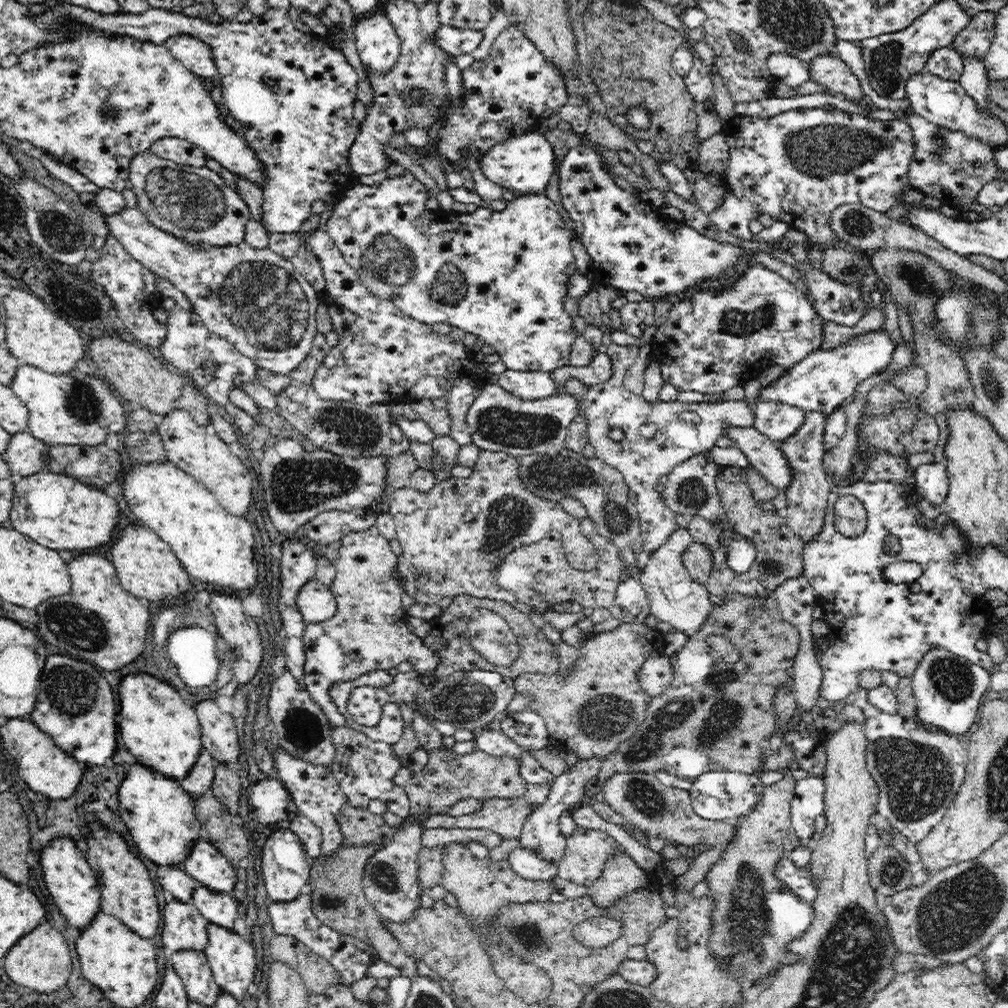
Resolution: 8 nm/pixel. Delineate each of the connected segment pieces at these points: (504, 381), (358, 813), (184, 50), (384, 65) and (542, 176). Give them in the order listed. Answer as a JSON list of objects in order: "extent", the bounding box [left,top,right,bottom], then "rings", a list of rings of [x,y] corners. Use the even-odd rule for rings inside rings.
[{"extent":[498,369,556,400],"rings":[[[506,369],[499,374],[498,385],[524,400],[538,400],[556,394],[555,381],[547,372],[520,372]]]},{"extent":[336,802,395,847],"rings":[[[349,802],[342,806],[336,822],[343,834],[344,846],[348,847],[368,843],[385,846],[392,842],[395,835],[382,815],[371,813],[369,808],[355,808]]]},{"extent":[164,33,217,79],"rings":[[[180,33],[170,36],[164,45],[172,53],[172,57],[180,61],[197,77],[204,79],[217,77],[213,52],[203,40]]]},{"extent":[353,8,400,72],"rings":[[[379,8],[366,17],[356,18],[354,24],[353,33],[363,66],[371,68],[372,72],[388,72],[400,56],[400,37],[396,34],[391,20],[388,20],[386,13]]]},{"extent":[481,133,555,195],"rings":[[[529,133],[509,138],[490,148],[481,158],[481,170],[488,180],[517,195],[543,194],[555,171],[553,147],[544,135]]]}]

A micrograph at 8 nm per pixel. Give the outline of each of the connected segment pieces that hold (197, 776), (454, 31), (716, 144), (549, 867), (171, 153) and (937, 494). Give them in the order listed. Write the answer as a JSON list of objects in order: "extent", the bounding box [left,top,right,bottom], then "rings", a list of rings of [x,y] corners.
[{"extent":[179,747,215,800],"rings":[[[204,747],[200,749],[200,756],[196,759],[190,772],[179,783],[188,791],[188,795],[195,800],[211,790],[215,777],[215,762]]]},{"extent":[434,25,483,57],"rings":[[[442,25],[435,32],[434,41],[442,50],[455,57],[458,54],[471,54],[482,42],[483,36],[482,30]]]},{"extent":[698,132,729,175],"rings":[[[723,132],[702,141],[698,152],[698,171],[723,175],[729,162],[729,145]]]},{"extent":[507,847,558,880],"rings":[[[517,847],[507,859],[514,871],[526,880],[551,880],[558,874],[557,865],[544,860],[535,848]]]},{"extent":[148,137,208,168],"rings":[[[172,137],[154,142],[148,151],[164,160],[172,160],[172,163],[184,164],[195,168],[203,168],[208,158],[198,146],[186,140]]]},{"extent":[913,462,947,505],"rings":[[[936,462],[922,464],[915,468],[913,478],[918,494],[923,495],[932,505],[940,505],[947,499],[947,467]]]}]

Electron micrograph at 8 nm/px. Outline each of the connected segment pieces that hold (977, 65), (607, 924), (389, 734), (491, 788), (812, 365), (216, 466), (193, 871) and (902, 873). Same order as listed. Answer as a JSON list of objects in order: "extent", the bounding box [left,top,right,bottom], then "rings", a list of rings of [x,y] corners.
[{"extent":[959,56,990,112],"rings":[[[962,56],[964,68],[961,70],[959,83],[965,88],[968,96],[971,96],[979,108],[983,108],[985,112],[989,112],[986,108],[986,100],[988,96],[988,86],[990,80],[987,77],[984,61],[976,56]]]},{"extent":[574,916,620,948],"rings":[[[608,916],[592,917],[577,924],[574,935],[584,946],[602,948],[620,938],[620,923]]]},{"extent":[355,703,404,745],"rings":[[[386,703],[379,723],[375,727],[355,725],[358,732],[364,733],[375,742],[387,743],[390,745],[400,742],[400,737],[404,732],[404,718],[396,703]]]},{"extent":[402,747,527,816],"rings":[[[446,747],[428,751],[429,762],[423,770],[413,773],[402,789],[409,798],[410,814],[432,816],[444,814],[458,800],[477,798],[516,798],[527,789],[527,782],[521,777],[520,763],[512,757],[494,757],[479,749],[470,754],[458,754]]]},{"extent":[760,331,896,413],"rings":[[[869,331],[864,336],[858,335],[850,344],[840,346],[836,350],[816,350],[785,370],[785,373],[760,392],[760,400],[789,404],[803,409],[804,412],[832,413],[852,396],[856,386],[874,373],[881,372],[891,364],[896,345],[890,340],[890,335],[882,332]]]},{"extent":[156,409,252,516],"rings":[[[184,409],[171,410],[167,415],[156,430],[167,460],[201,482],[229,513],[244,516],[252,502],[252,476],[246,466],[228,449],[228,443],[216,434],[211,424],[200,426]]]},{"extent":[180,838,237,894],"rings":[[[200,838],[180,867],[208,890],[232,894],[237,879],[236,870],[208,841]]]},{"extent":[868,845,913,896],"rings":[[[882,845],[868,860],[869,883],[872,888],[876,888],[878,894],[893,896],[913,887],[912,866],[892,845]]]}]

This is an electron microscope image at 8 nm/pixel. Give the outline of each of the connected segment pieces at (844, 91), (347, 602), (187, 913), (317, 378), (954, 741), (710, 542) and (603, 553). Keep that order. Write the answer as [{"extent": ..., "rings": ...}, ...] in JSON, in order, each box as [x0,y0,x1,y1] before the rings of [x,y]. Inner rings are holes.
[{"extent":[809,55,866,102],"rings":[[[818,55],[809,64],[809,74],[814,82],[836,95],[855,102],[866,100],[859,78],[840,57]]]},{"extent":[304,537,442,728],"rings":[[[382,537],[382,540],[374,542],[341,542],[339,556],[332,563],[337,573],[330,587],[338,604],[338,610],[329,620],[307,624],[304,630],[304,686],[309,696],[320,705],[331,726],[347,728],[351,725],[351,721],[345,718],[331,699],[332,687],[358,680],[360,676],[370,672],[388,671],[404,661],[410,662],[422,678],[428,679],[442,659],[437,652],[425,646],[423,638],[416,636],[408,628],[409,616],[400,599],[403,589],[399,585],[399,572],[395,571],[397,556],[392,551],[388,539]]]},{"extent":[162,897,208,958],"rings":[[[168,897],[162,916],[162,944],[168,958],[173,952],[203,951],[206,948],[208,922],[193,902],[181,903]]]},{"extent":[301,228,486,446],"rings":[[[317,228],[304,233],[301,235],[301,242],[320,258],[326,280],[321,301],[328,306],[333,330],[339,336],[338,344],[326,353],[311,380],[316,394],[322,400],[354,402],[368,407],[371,404],[406,404],[415,400],[444,398],[451,420],[451,431],[448,435],[460,446],[472,444],[466,416],[472,402],[480,396],[483,382],[486,380],[482,371],[478,369],[478,363],[474,361],[474,353],[466,350],[462,341],[454,341],[450,335],[435,332],[429,324],[405,315],[392,301],[371,294],[325,230]]]},{"extent":[839,686,970,844],"rings":[[[860,686],[857,692],[848,695],[839,705],[853,704],[854,706],[859,706],[865,714],[866,721],[864,724],[864,734],[866,735],[869,743],[867,745],[867,769],[870,771],[872,778],[879,785],[879,801],[876,811],[882,816],[884,816],[890,822],[893,828],[898,828],[900,834],[906,836],[909,842],[914,842],[914,844],[918,844],[918,842],[920,842],[920,840],[922,840],[934,828],[934,826],[936,826],[940,822],[940,820],[942,820],[946,809],[952,804],[954,798],[956,798],[956,795],[960,790],[962,781],[966,776],[967,760],[968,754],[970,752],[968,751],[968,749],[962,748],[959,737],[950,736],[946,732],[932,731],[932,729],[930,728],[926,729],[924,728],[924,725],[922,725],[922,723],[918,723],[918,721],[916,721],[915,719],[906,719],[906,717],[902,717],[902,715],[888,714],[886,712],[882,712],[879,708],[876,708],[874,705],[870,704],[867,701],[867,695],[868,691],[866,691],[866,689]]]},{"extent":[687,467,805,597],"rings":[[[726,467],[719,471],[716,484],[724,516],[720,521],[706,520],[703,516],[688,518],[687,531],[694,541],[705,544],[713,558],[713,567],[704,583],[709,594],[724,596],[728,594],[770,597],[775,588],[789,578],[803,576],[803,548],[805,542],[790,527],[785,519],[785,511],[777,511],[772,500],[760,502],[754,498],[748,484],[748,467]],[[736,531],[744,539],[756,545],[756,560],[746,572],[734,572],[727,564],[727,534]]]},{"extent":[492,531,624,609],"rings":[[[553,531],[540,542],[528,544],[512,550],[496,568],[492,570],[492,580],[496,586],[512,591],[518,601],[534,609],[547,609],[556,604],[579,603],[585,608],[611,609],[620,582],[620,572],[624,570],[620,553],[610,538],[590,532],[590,542],[598,551],[599,560],[594,569],[581,571],[574,569],[564,556],[562,537]]]}]

